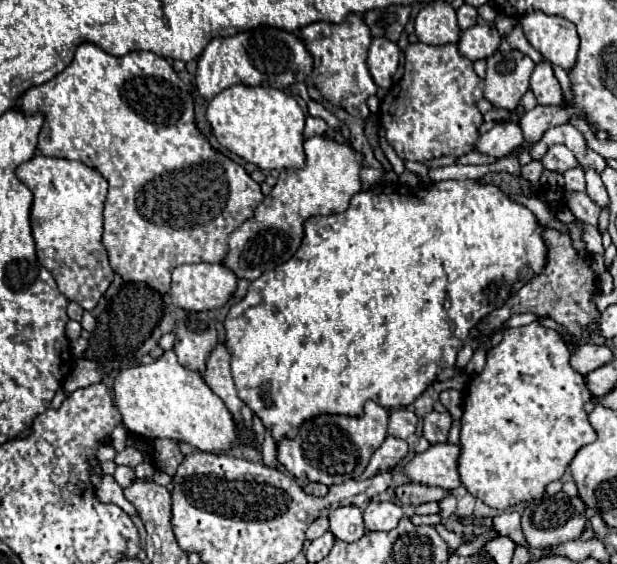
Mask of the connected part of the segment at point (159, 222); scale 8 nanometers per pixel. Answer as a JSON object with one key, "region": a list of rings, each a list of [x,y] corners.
{"region":[[[84,42],[84,44],[80,44],[76,48],[74,60],[70,62],[70,66],[66,66],[60,74],[56,74],[46,84],[28,88],[18,98],[18,108],[26,116],[32,116],[34,112],[42,112],[44,114],[44,124],[42,124],[42,130],[40,130],[40,136],[38,136],[38,150],[44,156],[80,160],[86,166],[98,170],[108,180],[108,196],[106,196],[106,202],[104,202],[104,234],[102,234],[102,244],[106,246],[112,270],[116,274],[120,274],[122,280],[126,280],[126,282],[142,282],[142,284],[148,284],[150,288],[158,290],[160,294],[166,294],[170,290],[170,274],[172,274],[172,270],[176,266],[188,264],[188,262],[210,262],[210,264],[218,264],[226,256],[226,240],[228,240],[230,232],[234,232],[242,222],[246,222],[254,214],[256,206],[264,198],[262,190],[260,190],[260,184],[254,182],[240,164],[236,164],[228,156],[216,152],[208,144],[208,140],[200,134],[200,130],[194,124],[194,100],[190,96],[188,86],[180,80],[180,76],[174,72],[174,68],[170,66],[168,60],[164,60],[164,58],[152,54],[152,52],[130,52],[126,56],[122,56],[122,58],[116,58],[116,56],[106,54],[96,44]]]}

